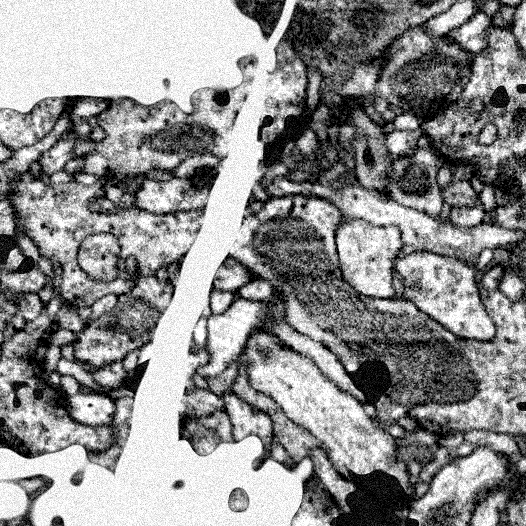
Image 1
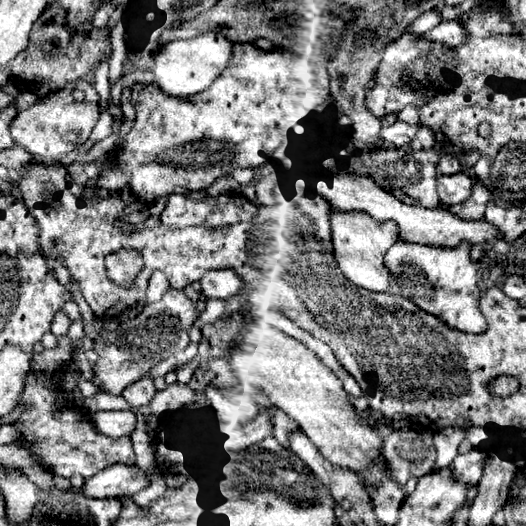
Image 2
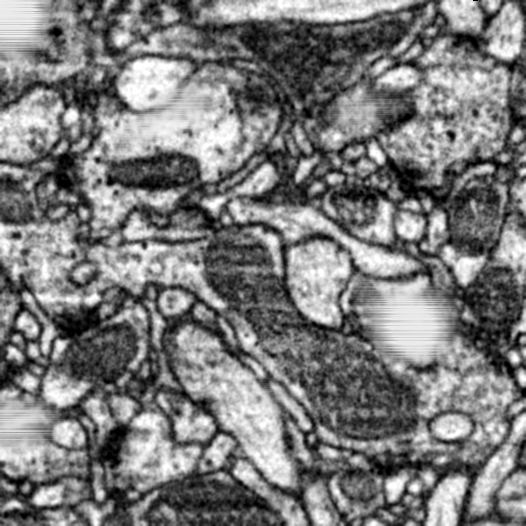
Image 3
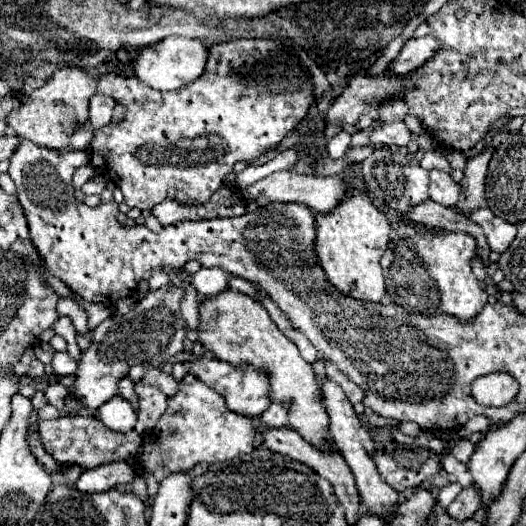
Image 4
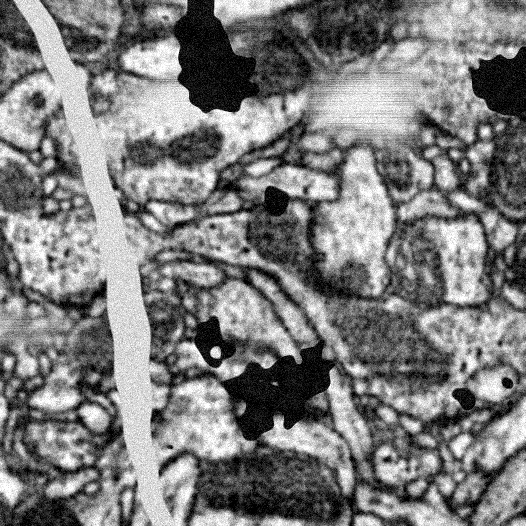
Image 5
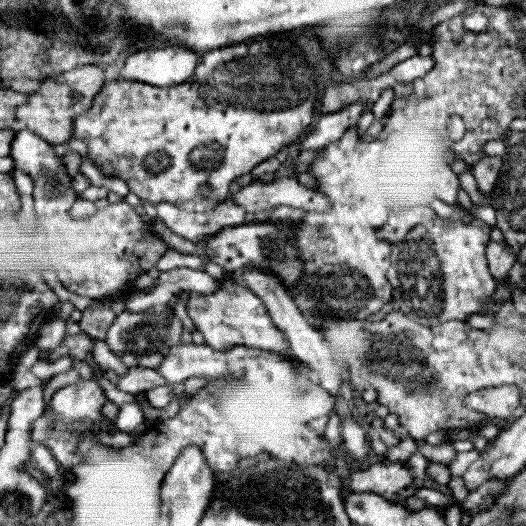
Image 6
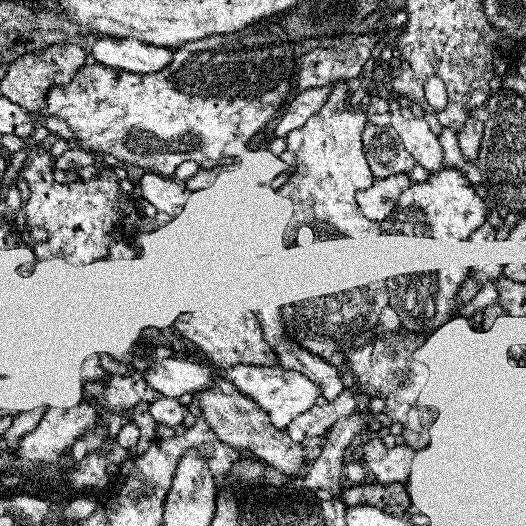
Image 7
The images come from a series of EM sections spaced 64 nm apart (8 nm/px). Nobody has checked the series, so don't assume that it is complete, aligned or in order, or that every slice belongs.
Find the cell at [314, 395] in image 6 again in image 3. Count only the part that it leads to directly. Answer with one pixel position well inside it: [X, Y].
[216, 453]

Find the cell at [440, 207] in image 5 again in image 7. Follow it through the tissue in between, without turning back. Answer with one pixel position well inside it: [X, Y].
[384, 195]

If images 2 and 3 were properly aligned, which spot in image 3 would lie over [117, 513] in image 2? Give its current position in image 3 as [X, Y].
[67, 524]

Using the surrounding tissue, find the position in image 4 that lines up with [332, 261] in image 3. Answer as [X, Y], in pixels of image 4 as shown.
[371, 232]

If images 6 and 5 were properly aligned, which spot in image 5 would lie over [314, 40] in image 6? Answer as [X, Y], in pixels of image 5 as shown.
[298, 28]

